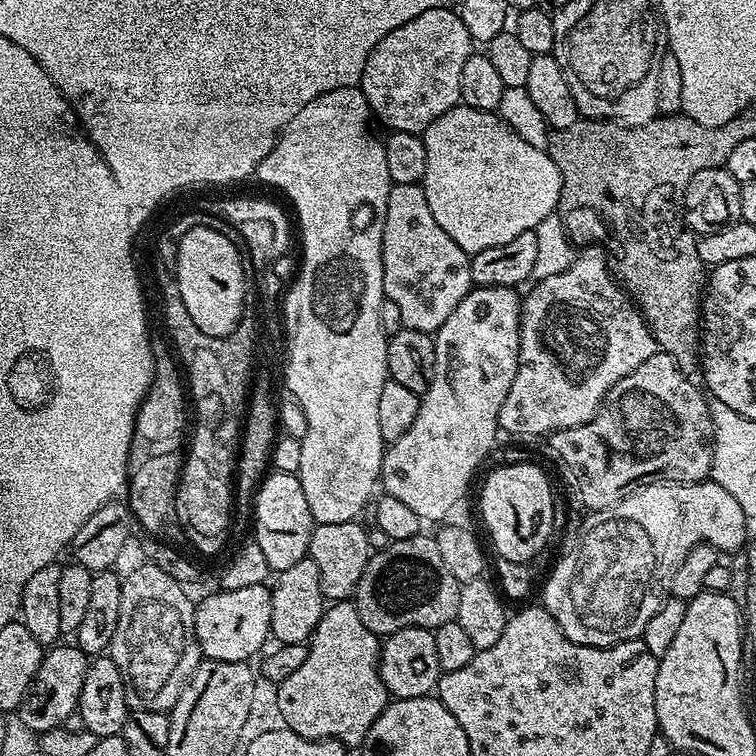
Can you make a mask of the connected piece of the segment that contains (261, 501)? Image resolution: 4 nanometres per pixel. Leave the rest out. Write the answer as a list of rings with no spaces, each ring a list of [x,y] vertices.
[[[277,470],[265,475],[254,497],[254,528],[255,524],[254,541],[260,546],[273,573],[279,574],[309,555],[316,523],[310,514],[310,505],[306,503],[306,494],[302,492],[299,475]]]

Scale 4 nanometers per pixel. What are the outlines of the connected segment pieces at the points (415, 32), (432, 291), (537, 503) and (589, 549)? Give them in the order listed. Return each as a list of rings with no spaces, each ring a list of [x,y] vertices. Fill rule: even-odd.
[[[435,8],[410,18],[406,26],[390,30],[366,58],[366,70],[358,85],[366,98],[368,109],[393,132],[423,133],[446,110],[461,103],[462,68],[474,53],[474,41],[466,30],[459,11]]]
[[[393,184],[390,190],[390,198],[386,202],[386,222],[382,226],[382,282],[384,283],[385,297],[390,302],[394,302],[394,306],[398,306],[399,312],[402,313],[404,327],[431,334],[435,334],[442,326],[442,322],[446,322],[446,318],[450,318],[450,314],[454,314],[458,302],[462,302],[462,298],[466,298],[466,294],[474,287],[470,274],[469,253],[464,252],[462,246],[458,246],[458,242],[454,242],[454,238],[450,238],[450,234],[446,234],[446,230],[442,230],[442,226],[438,226],[438,221],[434,219],[434,213],[430,210],[430,202],[426,202],[426,194],[420,184]]]
[[[508,464],[494,469],[480,492],[480,516],[496,547],[496,556],[519,564],[535,561],[544,543],[554,536],[554,492],[547,474],[536,464]]]
[[[710,478],[698,484],[645,483],[614,506],[588,514],[576,536],[576,545],[553,566],[544,584],[542,607],[558,622],[562,634],[566,634],[570,642],[609,648],[623,640],[643,637],[646,622],[654,618],[670,593],[674,570],[678,570],[682,558],[690,554],[694,545],[709,544],[720,554],[739,553],[749,539],[748,524],[749,517],[745,516],[742,506],[738,506],[738,501]]]

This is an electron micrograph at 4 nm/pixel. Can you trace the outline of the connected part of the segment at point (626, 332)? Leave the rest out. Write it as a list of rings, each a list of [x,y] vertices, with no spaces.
[[[581,251],[562,274],[536,280],[528,290],[520,314],[520,365],[514,386],[510,386],[510,394],[500,407],[498,428],[512,436],[547,437],[593,420],[608,391],[626,374],[638,370],[658,349],[644,315],[610,271],[609,257],[603,251]]]

